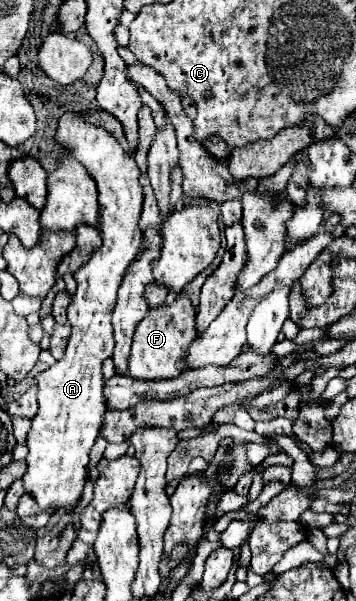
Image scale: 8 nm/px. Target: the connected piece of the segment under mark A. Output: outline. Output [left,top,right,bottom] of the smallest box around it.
[24,112,142,508]

